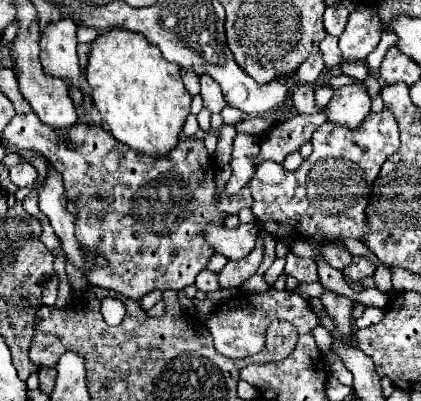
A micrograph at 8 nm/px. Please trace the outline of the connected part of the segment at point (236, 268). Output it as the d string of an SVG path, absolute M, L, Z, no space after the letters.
M258 240L256 250L248 254L248 258L242 258L238 262L230 260L222 270L220 270L220 286L222 288L240 288L260 266L262 262L262 242Z

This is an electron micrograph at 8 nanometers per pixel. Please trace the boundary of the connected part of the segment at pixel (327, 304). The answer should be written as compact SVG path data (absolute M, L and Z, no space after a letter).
M324 290L324 294L320 296L326 312L334 318L336 322L336 328L340 332L340 336L348 342L354 340L352 336L352 322L350 322L350 314L352 314L352 308L354 308L354 302L342 294L336 294L336 292L330 292L330 290Z

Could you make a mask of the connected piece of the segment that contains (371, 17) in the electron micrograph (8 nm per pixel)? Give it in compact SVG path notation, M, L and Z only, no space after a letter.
M372 2L358 4L350 14L348 26L340 36L340 50L344 58L366 58L380 42L380 20L378 8Z

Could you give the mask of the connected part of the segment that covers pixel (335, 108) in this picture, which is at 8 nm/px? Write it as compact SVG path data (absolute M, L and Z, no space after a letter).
M360 82L334 90L332 100L326 106L328 120L340 126L356 128L370 112L370 96Z

